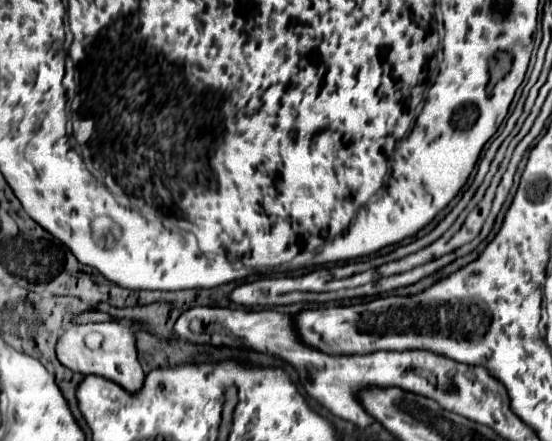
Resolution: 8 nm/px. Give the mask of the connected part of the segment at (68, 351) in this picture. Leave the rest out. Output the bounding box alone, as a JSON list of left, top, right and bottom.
[56,321,142,391]

